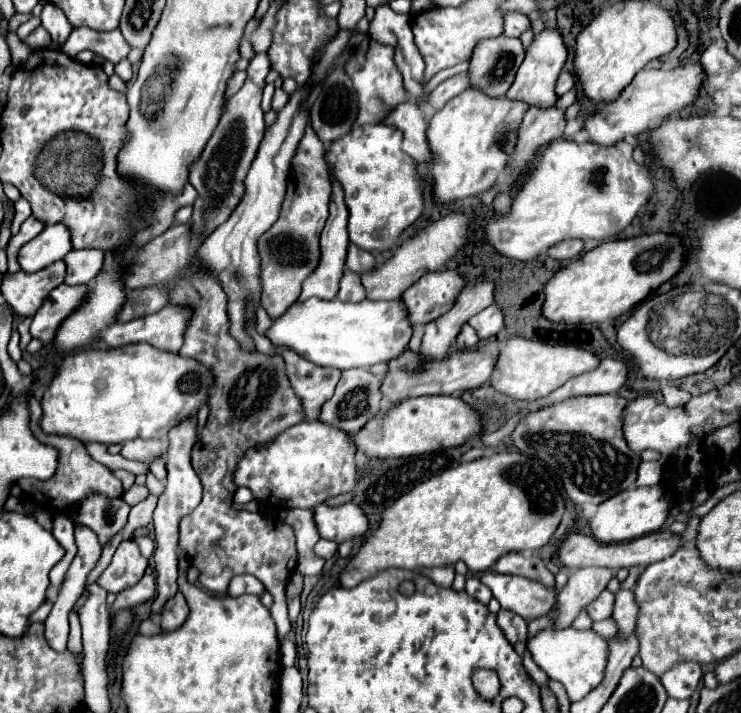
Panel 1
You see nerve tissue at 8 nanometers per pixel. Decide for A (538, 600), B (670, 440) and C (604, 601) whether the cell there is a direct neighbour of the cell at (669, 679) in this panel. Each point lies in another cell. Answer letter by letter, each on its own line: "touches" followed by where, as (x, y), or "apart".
A: apart
B: apart
C: apart

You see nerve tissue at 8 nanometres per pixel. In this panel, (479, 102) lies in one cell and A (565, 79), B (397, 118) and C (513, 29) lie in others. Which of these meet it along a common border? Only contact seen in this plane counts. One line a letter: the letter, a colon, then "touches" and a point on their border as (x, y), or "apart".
A: apart
B: touches (428, 145)
C: apart

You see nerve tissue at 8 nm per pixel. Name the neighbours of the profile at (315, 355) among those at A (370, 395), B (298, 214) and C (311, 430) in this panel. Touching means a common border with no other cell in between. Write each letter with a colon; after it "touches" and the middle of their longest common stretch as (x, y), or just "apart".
A: touches (355, 367)
B: touches (286, 309)
C: apart

